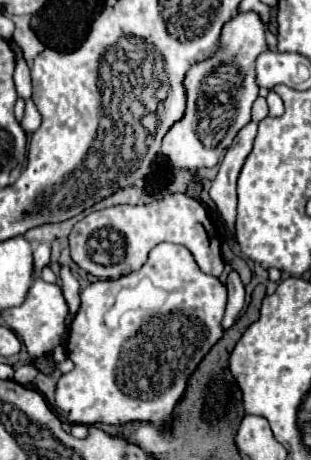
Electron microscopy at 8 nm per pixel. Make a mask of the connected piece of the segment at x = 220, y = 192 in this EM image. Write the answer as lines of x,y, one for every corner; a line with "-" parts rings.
256,122
246,124
238,136
234,138
234,142
230,144
224,162
220,164
218,176
214,178
212,186
210,186
209,196
214,200
214,204
218,206
218,212
222,214
232,240
236,240
236,232
234,232
234,220
236,220
236,180
238,174
242,170
242,164
246,160
246,156
252,150
256,138

